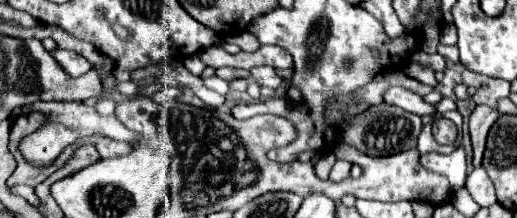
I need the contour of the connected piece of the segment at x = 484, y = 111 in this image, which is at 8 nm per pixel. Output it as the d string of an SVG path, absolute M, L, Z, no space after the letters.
M476 106L472 116L470 116L470 140L472 140L472 150L474 150L474 156L472 156L472 164L474 168L480 166L482 162L482 154L484 154L484 144L486 144L486 134L490 130L490 126L496 122L500 114L490 108L490 106Z

